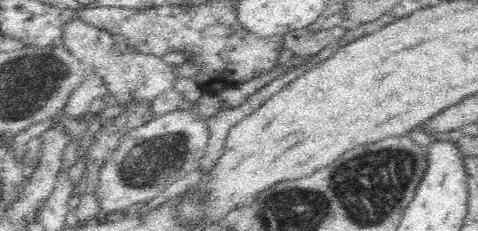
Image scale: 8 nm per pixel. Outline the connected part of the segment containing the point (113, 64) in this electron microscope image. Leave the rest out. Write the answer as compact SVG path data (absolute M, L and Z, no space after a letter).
M72 20L63 25L64 46L83 62L88 70L98 75L107 86L110 95L116 98L116 103L128 105L137 101L154 101L164 91L173 88L179 77L196 80L201 75L200 66L194 66L186 61L174 68L157 55L145 54L138 51L119 53L113 51L114 35L99 27L84 23L82 20Z

